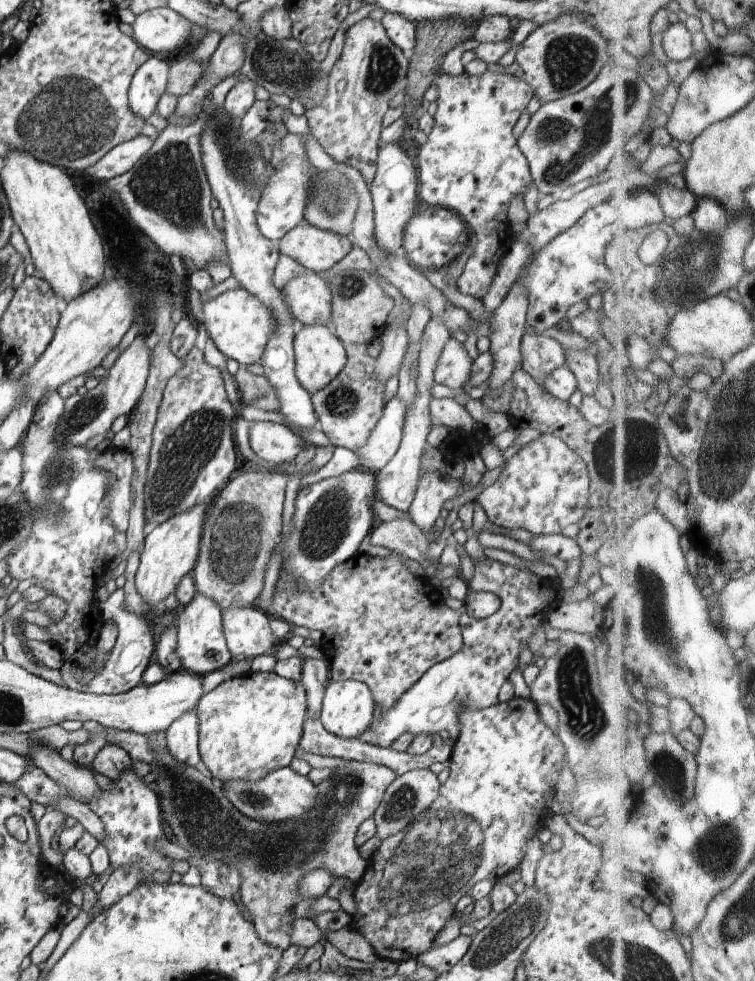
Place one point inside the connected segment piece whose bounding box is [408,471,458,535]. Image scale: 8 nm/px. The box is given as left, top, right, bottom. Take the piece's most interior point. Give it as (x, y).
(432, 491)

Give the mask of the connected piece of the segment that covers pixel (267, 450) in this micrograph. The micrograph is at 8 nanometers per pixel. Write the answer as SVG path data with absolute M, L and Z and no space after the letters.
M256 421L249 430L249 444L262 460L272 464L286 464L305 450L304 440L287 426L272 421Z

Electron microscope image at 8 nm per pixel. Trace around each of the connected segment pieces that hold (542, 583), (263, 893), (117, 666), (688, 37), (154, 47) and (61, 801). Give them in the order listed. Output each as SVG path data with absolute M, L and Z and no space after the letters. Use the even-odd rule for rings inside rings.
M489 557L474 563L474 574L466 581L468 587L504 584L500 588L502 594L498 594L502 598L498 610L492 616L480 620L472 618L464 610L459 618L463 634L462 648L450 658L429 668L398 702L382 713L376 728L368 728L358 739L377 747L390 747L404 734L432 735L446 730L449 737L456 740L461 727L459 716L463 709L485 709L499 703L500 687L520 665L518 659L521 651L526 648L529 650L528 642L532 634L540 624L546 625L550 611L561 606L560 590L551 582L552 580L537 577L531 571ZM530 586L536 586L536 592Z
M156 731L155 733L150 733L146 736L147 741L149 742L153 759L151 762L151 767L154 772L158 772L158 777L155 779L156 782L156 792L159 796L161 811L163 812L163 820L168 823L168 826L172 828L172 832L174 832L175 842L185 848L190 855L199 857L209 857L214 860L224 860L224 861L236 861L239 866L241 872L241 900L248 909L248 912L252 915L253 925L257 930L257 935L261 941L268 943L269 945L274 945L276 948L280 948L280 950L285 951L290 945L290 934L292 934L292 921L296 919L294 917L294 906L301 898L301 890L299 889L299 884L301 880L307 875L309 872L312 872L314 869L323 868L325 871L331 873L331 875L335 878L337 877L346 877L350 880L359 883L360 879L364 872L366 872L368 864L368 860L362 858L359 853L359 847L354 843L354 837L358 832L358 828L360 828L360 824L364 822L364 820L368 820L370 816L375 813L375 810L378 808L380 802L382 802L384 793L386 788L390 786L390 783L397 777L397 774L387 766L379 765L376 763L367 763L366 761L347 761L345 764L342 764L339 767L336 767L332 775L330 775L326 779L322 779L322 781L318 784L315 784L315 803L312 803L311 811L307 812L307 818L300 818L296 822L292 822L292 820L282 821L281 823L265 823L263 820L251 819L246 815L243 815L232 803L228 801L228 798L220 784L220 782L214 778L210 778L210 776L204 776L200 773L198 768L182 764L182 762L177 761L173 758L173 756L168 752L167 749L167 738L166 731Z
M119 588L112 592L105 602L99 603L99 608L104 614L110 614L112 620L118 625L118 636L113 649L107 655L102 670L88 684L82 685L76 680L75 670L78 664L67 660L60 668L60 673L65 684L71 690L82 691L95 695L117 695L129 691L136 685L142 684L142 673L153 662L154 639L150 632L151 621L147 615L136 614L124 609L124 589Z
M684 16L665 30L662 42L667 56L673 61L682 62L697 51L694 32L688 28Z
M166 6L136 15L133 38L150 54L170 58L187 46L194 29L187 18Z
M66 795L60 797L52 806L53 809L63 812L66 816L73 816L100 843L105 839L104 821L90 807L74 797Z

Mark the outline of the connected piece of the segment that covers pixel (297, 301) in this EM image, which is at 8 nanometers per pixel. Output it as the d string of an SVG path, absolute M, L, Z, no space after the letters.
M308 271L288 282L282 291L293 316L302 324L332 328L333 294L324 279Z

